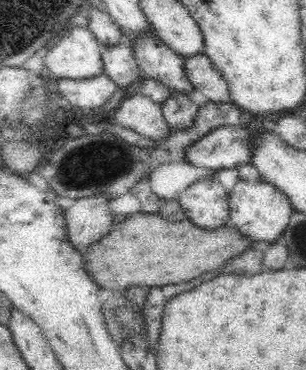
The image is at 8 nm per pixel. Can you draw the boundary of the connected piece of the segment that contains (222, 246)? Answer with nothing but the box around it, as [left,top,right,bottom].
[83,213,263,294]

